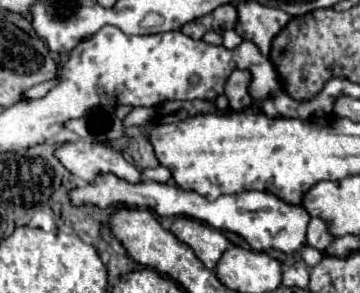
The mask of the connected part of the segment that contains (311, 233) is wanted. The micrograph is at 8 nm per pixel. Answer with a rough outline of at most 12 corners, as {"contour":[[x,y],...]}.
{"contour":[[322,218],[308,224],[308,246],[326,252],[334,236]]}

